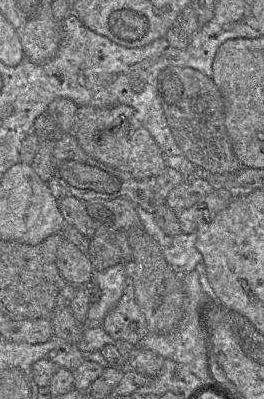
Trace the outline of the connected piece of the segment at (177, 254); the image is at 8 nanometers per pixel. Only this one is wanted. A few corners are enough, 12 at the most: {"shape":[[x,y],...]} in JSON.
{"shape":[[180,232],[162,253],[179,275],[203,261],[196,234]]}

